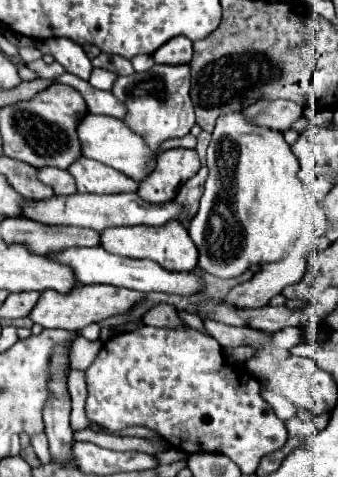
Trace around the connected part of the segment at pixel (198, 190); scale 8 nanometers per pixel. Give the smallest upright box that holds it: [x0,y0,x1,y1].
[176,166,208,218]

